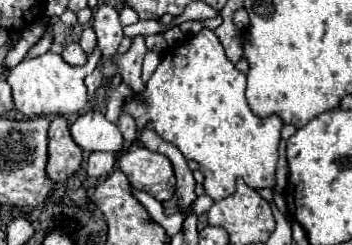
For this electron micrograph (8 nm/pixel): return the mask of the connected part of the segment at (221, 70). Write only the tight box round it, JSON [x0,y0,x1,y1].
[121,27,285,201]

